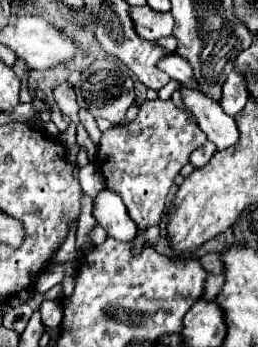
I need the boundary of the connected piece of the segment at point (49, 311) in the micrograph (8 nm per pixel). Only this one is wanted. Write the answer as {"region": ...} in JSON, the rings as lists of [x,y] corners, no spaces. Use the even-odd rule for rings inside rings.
{"region":[[[45,300],[41,303],[41,321],[49,328],[57,328],[63,317],[60,303],[56,300]]]}

